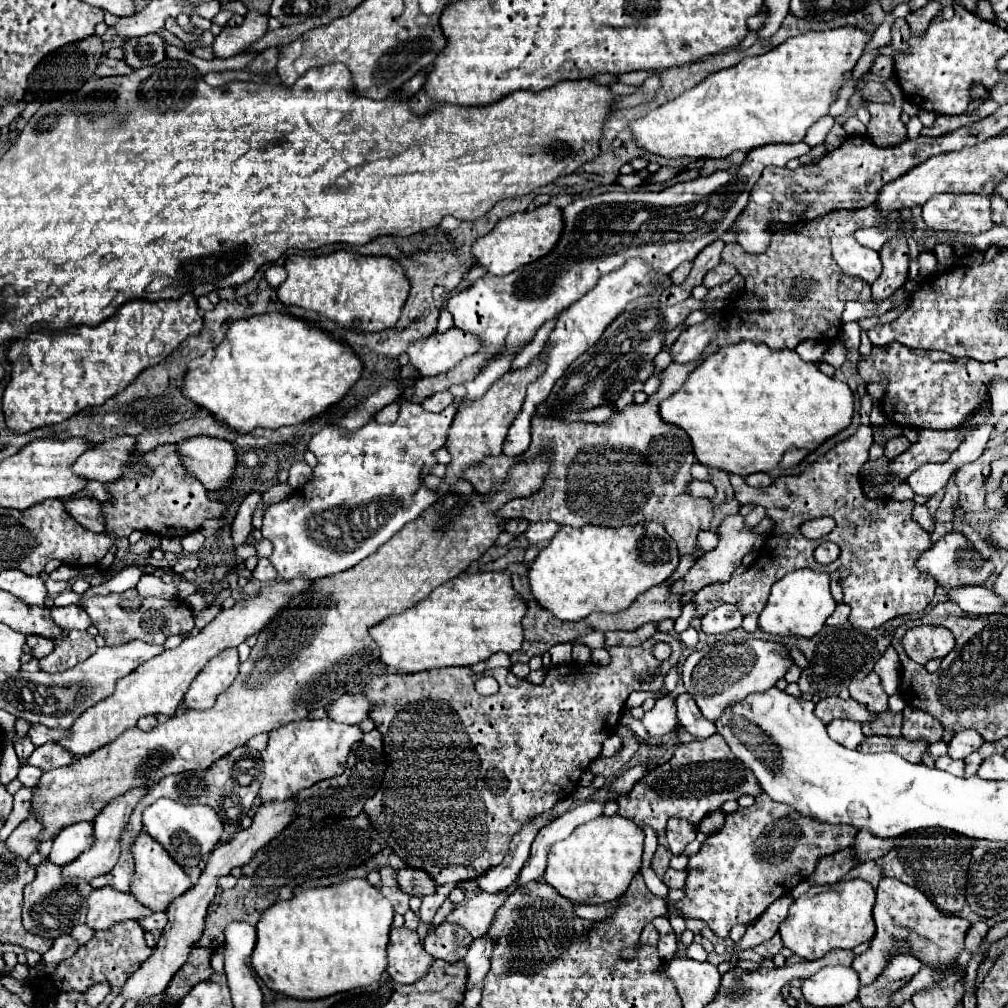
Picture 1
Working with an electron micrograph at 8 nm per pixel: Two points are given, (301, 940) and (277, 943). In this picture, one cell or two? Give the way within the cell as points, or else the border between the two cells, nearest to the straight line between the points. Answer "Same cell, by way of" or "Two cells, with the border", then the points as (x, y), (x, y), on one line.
Same cell, by way of (287, 934)

